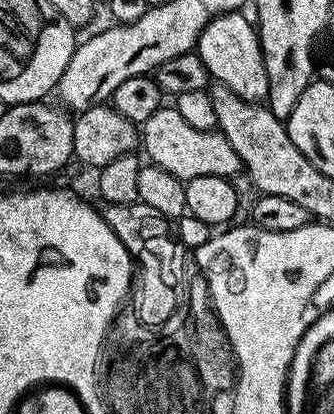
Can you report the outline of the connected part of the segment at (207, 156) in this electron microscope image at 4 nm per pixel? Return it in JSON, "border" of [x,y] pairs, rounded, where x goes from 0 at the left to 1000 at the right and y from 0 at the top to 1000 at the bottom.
{"border":[[[488,254],[419,309],[416,336],[428,348],[428,365],[446,372],[443,391],[464,403],[500,408],[524,428],[545,437],[563,437],[584,428],[668,428],[686,432],[707,413],[725,411],[716,370],[692,360],[692,341],[668,331],[659,316],[641,312],[611,316],[581,312],[536,283],[527,256]]]}

